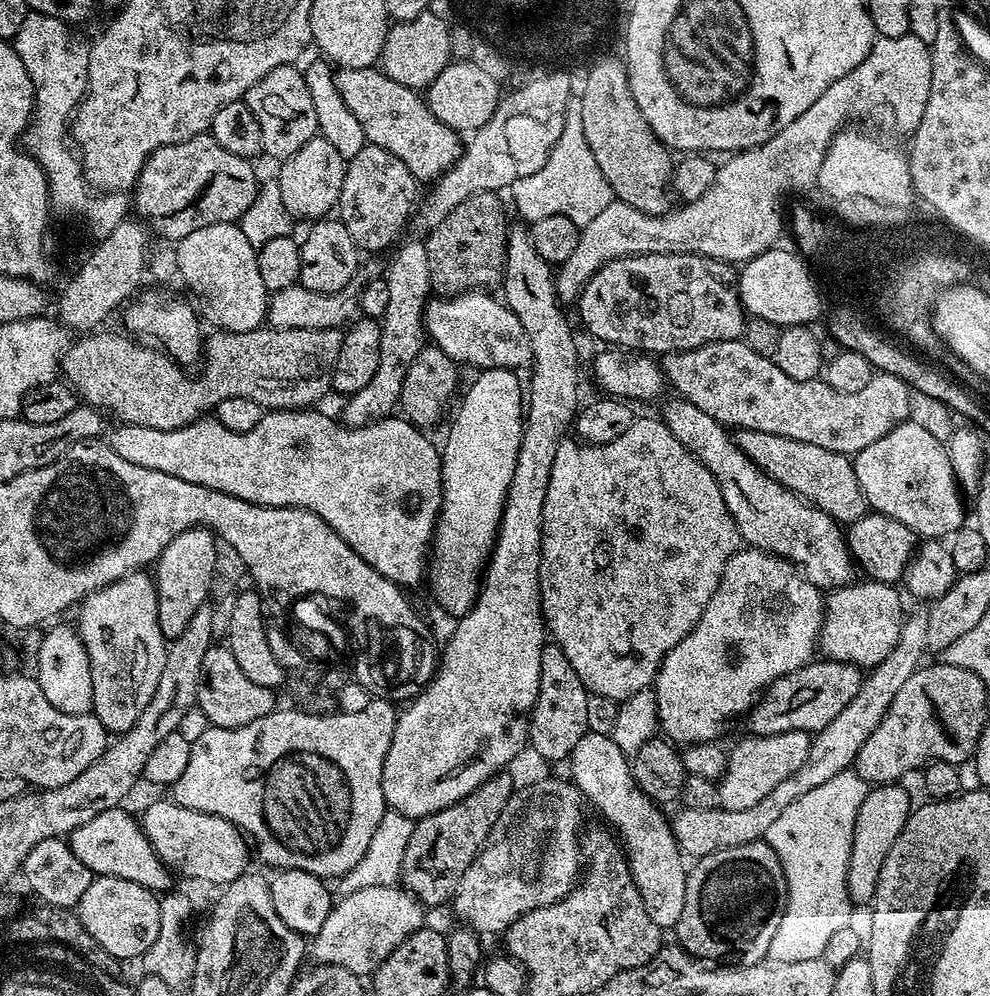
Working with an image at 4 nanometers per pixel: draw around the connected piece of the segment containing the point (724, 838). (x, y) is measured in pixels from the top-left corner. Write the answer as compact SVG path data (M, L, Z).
M921 610L912 617L905 619L900 625L898 642L890 654L875 668L871 669L864 676L862 686L854 698L850 698L850 703L846 705L846 710L830 722L821 732L815 733L811 737L812 745L806 754L806 762L790 774L783 782L778 782L766 798L761 798L754 806L749 806L747 810L726 810L722 807L714 808L685 808L679 809L680 813L676 817L672 816L670 823L673 834L676 836L677 845L683 855L690 858L699 858L706 854L714 854L718 850L726 850L730 846L742 846L755 840L762 840L767 837L770 826L794 802L794 798L802 798L809 790L815 790L822 786L822 782L830 782L834 774L842 774L849 771L855 765L858 750L862 750L862 742L874 734L878 722L886 714L890 702L894 702L894 694L902 690L902 685L910 674L914 674L917 668L921 667L925 659L924 652L928 648L928 614Z

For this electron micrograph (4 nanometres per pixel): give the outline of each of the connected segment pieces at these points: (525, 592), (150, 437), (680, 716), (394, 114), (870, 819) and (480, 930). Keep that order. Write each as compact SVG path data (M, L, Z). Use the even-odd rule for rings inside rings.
M516 228L508 229L508 245L506 246L506 258L504 259L504 278L502 289L504 288L503 303L507 304L510 311L517 316L530 338L532 347L532 362L530 373L532 372L532 385L526 388L526 415L524 417L524 433L520 439L520 449L518 450L518 462L514 466L514 478L510 482L508 497L504 503L504 513L500 519L500 529L496 531L496 542L492 546L492 551L488 557L488 562L482 577L480 592L476 595L476 602L466 615L459 617L455 621L456 629L452 632L452 637L448 640L448 645L443 645L442 651L438 656L438 667L436 674L430 683L423 685L422 691L407 705L408 708L399 713L396 717L396 729L394 738L390 742L390 750L386 750L386 760L382 766L382 794L384 803L389 809L401 812L411 818L428 816L431 812L442 810L451 804L457 804L466 794L470 794L482 782L486 782L497 772L505 771L508 763L520 752L520 747L525 747L528 739L528 717L538 698L538 670L542 666L542 650L546 643L546 625L540 610L540 539L542 538L542 506L546 502L546 490L550 486L550 466L554 466L554 454L558 454L558 446L569 435L577 417L578 409L581 407L580 400L580 356L576 353L576 336L572 333L572 324L564 317L562 301L556 294L556 278L553 265L547 264L534 250L529 229Z
M277 408L275 410L265 411L264 416L258 422L258 426L254 426L254 430L246 430L245 432L235 432L234 430L226 430L226 426L222 426L222 422L218 422L215 418L201 418L195 420L193 424L182 426L178 430L154 430L150 426L138 426L137 424L120 424L116 429L109 431L106 436L106 442L110 446L110 450L114 450L114 454L119 454L121 458L126 458L126 462L134 462L134 466L146 466L146 470L158 470L162 474L174 474L174 478L182 478L182 482L194 482L198 486L206 486L210 490L218 490L230 494L239 500L245 500L251 504L273 504L276 508L305 508L314 514L318 514L318 518L322 518L322 522L326 522L330 526L330 530L334 530L334 534L338 534L338 538L342 538L342 542L346 542L346 546L350 546L350 550L354 550L354 554L358 554L358 558L365 560L370 566L374 566L374 570L378 570L378 574L382 574L390 582L399 584L405 590L411 590L416 583L423 581L426 576L426 557L430 552L430 545L432 542L432 534L436 531L436 522L440 515L440 503L442 502L442 482L440 481L440 453L441 449L436 448L427 440L425 433L416 425L406 418L401 418L399 415L393 414L385 416L383 420L375 420L373 424L363 424L360 428L349 428L347 424L341 422L339 419L331 420L324 412L316 412L320 410L313 410L312 408Z
M745 547L736 551L730 562L726 562L722 582L718 590L714 590L714 598L710 598L702 618L694 626L694 630L686 634L686 638L682 638L682 642L678 642L678 646L674 646L670 654L666 654L656 672L654 691L658 702L659 731L676 746L715 741L725 731L726 726L718 726L716 729L712 710L698 708L698 688L702 690L702 686L698 686L698 672L706 670L706 660L720 662L720 668L724 668L720 674L716 674L722 676L722 684L716 684L720 692L710 692L706 702L718 708L716 714L730 714L730 722L735 721L751 712L753 704L764 689L779 676L785 676L812 663L818 652L825 603L825 593L801 576L798 569L788 561L768 552L761 552L759 548ZM730 650L738 652L740 658L734 658L734 662L728 660Z
M379 67L341 68L336 72L336 85L346 106L350 106L350 114L358 118L368 143L390 150L394 158L402 158L416 181L437 181L461 157L461 137L434 116L427 99L417 89L394 82Z
M895 783L873 787L866 794L856 815L850 862L846 870L846 886L853 905L868 906L875 901L878 874L882 874L882 862L886 862L886 854L890 854L890 846L894 846L894 838L902 834L902 826L906 826L908 814L914 807L913 801L908 801L907 790L900 787L904 786Z
M568 778L536 780L525 788L517 787L506 806L502 806L502 814L498 814L498 822L494 822L494 830L490 830L482 850L476 855L474 862L470 862L466 874L462 874L462 882L458 882L456 895L450 901L450 908L456 911L456 916L460 919L457 921L463 922L477 934L502 934L530 910L553 904L568 895L576 887L582 872L580 823L584 820L584 808L586 809L586 801L583 794Z

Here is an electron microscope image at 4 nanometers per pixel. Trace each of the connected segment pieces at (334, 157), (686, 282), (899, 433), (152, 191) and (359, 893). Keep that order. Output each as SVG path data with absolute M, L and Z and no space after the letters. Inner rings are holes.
M314 135L302 150L294 150L294 154L283 157L280 173L275 177L278 186L282 190L282 202L286 202L286 210L297 221L308 220L315 222L327 217L328 212L337 207L342 194L342 182L344 181L344 169L346 162L326 138Z
M642 254L641 256L623 256L606 266L597 270L590 282L580 292L578 301L580 307L580 320L588 327L589 332L597 336L600 340L605 340L605 345L615 346L620 350L639 350L644 354L675 354L678 352L689 352L695 348L700 348L704 344L713 344L723 340L738 340L744 335L744 325L746 323L746 313L744 304L740 301L740 286L738 283L738 272L735 267L721 260L706 258L698 254Z
M912 423L898 425L890 434L878 438L878 442L870 442L866 450L855 453L852 465L858 486L862 486L871 511L898 518L917 537L948 538L944 536L958 531L964 524L965 497L956 483L945 441L940 441L930 429Z
M211 134L186 138L150 154L138 174L130 204L135 215L155 235L157 232L177 242L198 227L239 222L242 214L250 210L258 191L258 179L252 167L253 161L230 154L230 150L218 146Z
M368 886L341 895L333 903L322 930L311 937L310 956L316 964L337 964L364 978L376 971L376 967L399 946L412 932L425 923L419 900L400 886Z

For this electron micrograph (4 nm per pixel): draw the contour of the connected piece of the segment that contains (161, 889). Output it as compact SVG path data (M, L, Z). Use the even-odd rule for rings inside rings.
M117 806L102 810L102 814L94 814L86 826L78 826L78 830L70 833L74 854L78 854L82 866L86 866L96 876L126 878L126 882L138 882L138 886L146 886L157 894L167 893L173 887L173 873L150 846L139 819L135 815L132 817L126 809Z

